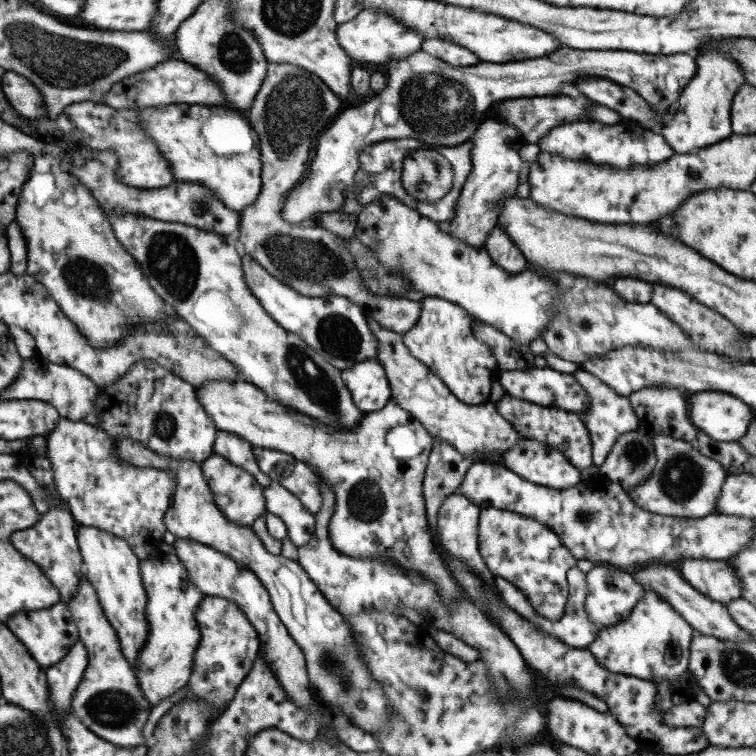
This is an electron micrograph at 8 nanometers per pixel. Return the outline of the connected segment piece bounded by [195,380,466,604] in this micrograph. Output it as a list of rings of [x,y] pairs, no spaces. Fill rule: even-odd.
[[[208,380],[195,388],[195,394],[203,410],[212,418],[217,431],[235,434],[253,447],[289,454],[299,462],[312,466],[324,478],[335,499],[334,511],[328,522],[328,537],[335,550],[351,558],[389,558],[389,562],[405,568],[405,571],[411,568],[411,571],[417,571],[425,579],[434,582],[446,604],[452,604],[458,596],[466,597],[435,550],[426,523],[422,480],[432,438],[419,421],[399,408],[392,399],[382,409],[364,413],[360,421],[354,424],[353,430],[339,432],[268,399],[261,389],[243,380]]]

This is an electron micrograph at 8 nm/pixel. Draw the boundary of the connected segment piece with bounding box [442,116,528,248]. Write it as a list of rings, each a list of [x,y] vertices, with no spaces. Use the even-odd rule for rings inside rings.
[[[488,116],[478,126],[478,129],[473,133],[469,142],[472,167],[457,197],[454,216],[442,226],[446,233],[450,234],[453,238],[464,242],[467,246],[480,248],[484,246],[485,239],[497,222],[496,216],[498,215],[500,204],[506,198],[515,197],[515,187],[523,180],[523,170],[525,166],[520,160],[517,151],[528,142],[523,138],[520,132],[510,124],[495,119],[495,117]]]

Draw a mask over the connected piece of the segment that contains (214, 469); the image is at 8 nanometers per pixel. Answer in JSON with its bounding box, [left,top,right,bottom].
[200,454,266,526]

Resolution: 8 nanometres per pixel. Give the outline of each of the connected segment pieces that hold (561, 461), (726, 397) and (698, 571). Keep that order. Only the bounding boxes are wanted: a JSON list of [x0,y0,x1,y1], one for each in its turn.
[[502,438,583,489],[687,391,754,442],[679,558,740,606]]

